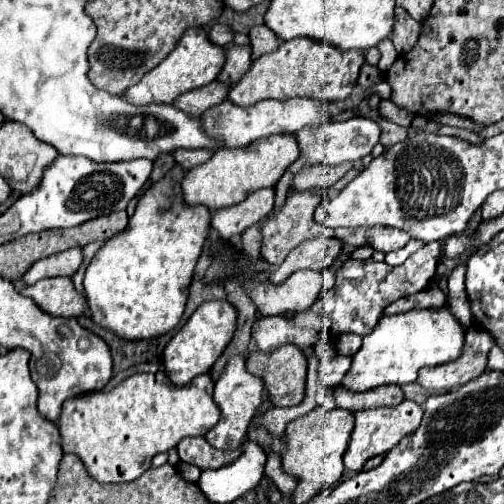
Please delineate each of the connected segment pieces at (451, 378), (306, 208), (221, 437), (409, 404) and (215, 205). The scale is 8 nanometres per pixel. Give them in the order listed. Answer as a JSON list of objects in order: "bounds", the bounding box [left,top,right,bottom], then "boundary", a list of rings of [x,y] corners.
[{"bounds":[417,325,493,391],"boundary":[[[471,325],[469,335],[465,337],[465,351],[461,359],[437,367],[423,367],[419,371],[417,383],[429,391],[453,391],[473,379],[477,379],[487,367],[487,353],[493,347],[493,339],[489,339],[487,331]]]},{"bounds":[261,191,337,265],"boundary":[[[305,191],[305,193],[293,193],[287,195],[285,203],[275,209],[263,223],[261,223],[261,257],[271,263],[271,265],[281,265],[285,255],[297,247],[299,243],[307,241],[307,239],[313,239],[313,237],[331,237],[331,235],[337,235],[333,233],[331,229],[327,227],[321,227],[321,223],[317,223],[315,219],[315,209],[321,205],[321,201],[325,199],[327,195],[319,195],[319,193],[313,193],[313,191]]]},{"bounds":[205,353,263,449],"boundary":[[[237,353],[229,359],[229,363],[225,365],[221,377],[217,379],[215,383],[215,403],[219,405],[221,409],[221,419],[219,423],[205,435],[205,439],[217,447],[217,449],[233,449],[233,447],[239,447],[241,441],[245,439],[247,435],[247,427],[255,415],[255,409],[259,407],[261,403],[261,397],[263,397],[263,379],[253,375],[253,373],[247,373],[245,371],[245,355],[243,353]]]},{"bounds":[343,399,423,471],"boundary":[[[403,399],[403,403],[395,407],[381,407],[381,409],[367,409],[367,411],[357,411],[355,413],[355,431],[349,441],[349,449],[345,451],[343,463],[349,471],[361,471],[365,461],[383,455],[391,451],[395,445],[399,445],[401,439],[405,439],[409,433],[415,433],[423,417],[423,407],[419,407],[411,399]]]},{"bounds":[181,135,299,211],"boundary":[[[273,135],[241,149],[223,147],[221,151],[215,151],[207,163],[201,163],[185,173],[185,179],[181,183],[183,201],[187,205],[203,205],[211,211],[237,205],[257,189],[275,187],[285,169],[295,163],[297,157],[299,145],[293,135]]]}]

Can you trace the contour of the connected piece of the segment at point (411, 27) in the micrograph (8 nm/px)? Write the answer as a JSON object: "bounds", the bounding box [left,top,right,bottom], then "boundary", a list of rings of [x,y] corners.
{"bounds":[391,7,421,53],"boundary":[[[399,7],[395,9],[395,17],[397,17],[397,21],[395,21],[391,39],[393,39],[397,53],[405,53],[415,45],[419,33],[421,33],[421,23],[415,21],[405,9],[399,9]]]}

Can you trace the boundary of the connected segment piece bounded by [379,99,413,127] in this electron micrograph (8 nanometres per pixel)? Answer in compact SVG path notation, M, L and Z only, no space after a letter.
M383 99L379 103L379 115L387 121L393 121L393 123L401 125L401 127L409 127L409 123L413 121L413 115L409 115L409 111L393 105L389 99Z

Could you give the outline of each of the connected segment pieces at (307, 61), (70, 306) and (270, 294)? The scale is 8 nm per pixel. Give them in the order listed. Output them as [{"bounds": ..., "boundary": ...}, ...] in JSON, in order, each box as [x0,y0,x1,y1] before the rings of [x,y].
[{"bounds":[227,37,363,107],"boundary":[[[297,37],[293,41],[283,41],[277,51],[253,61],[241,81],[231,87],[227,99],[239,107],[249,107],[265,99],[285,101],[291,97],[343,101],[351,93],[363,63],[363,51],[337,51],[335,47],[317,43],[317,39]]]},{"bounds":[21,277,85,317],"boundary":[[[71,277],[41,279],[35,285],[25,285],[21,295],[33,299],[41,311],[53,317],[79,317],[85,311],[85,299],[75,291]]]},{"bounds":[247,271,335,317],"boundary":[[[297,271],[285,283],[251,283],[247,285],[257,309],[265,317],[307,311],[325,289],[335,287],[331,271]]]}]

